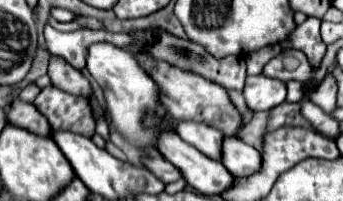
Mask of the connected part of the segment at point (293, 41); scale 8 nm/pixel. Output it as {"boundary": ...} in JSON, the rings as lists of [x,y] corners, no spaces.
{"boundary":[[[307,17],[307,21],[297,27],[297,33],[293,33],[293,37],[287,43],[283,43],[285,49],[287,47],[301,49],[309,57],[309,61],[311,61],[313,67],[321,65],[321,59],[323,59],[325,49],[327,49],[327,45],[321,39],[319,25],[321,25],[321,19]]]}

